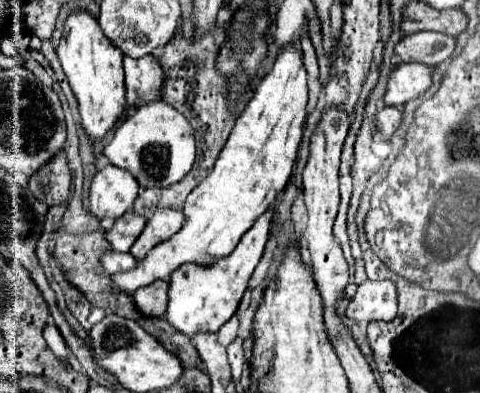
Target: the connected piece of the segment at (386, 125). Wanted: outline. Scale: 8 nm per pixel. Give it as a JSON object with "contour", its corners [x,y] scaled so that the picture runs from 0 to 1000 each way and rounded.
{"contour":[[[798,275],[781,290],[781,326],[794,346],[815,346],[835,316],[835,280],[827,275]]]}

